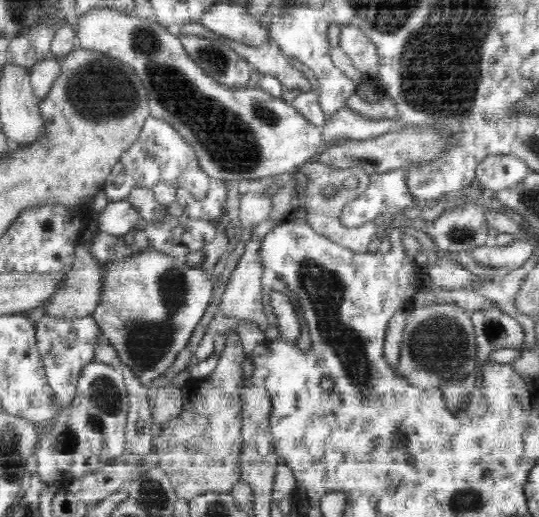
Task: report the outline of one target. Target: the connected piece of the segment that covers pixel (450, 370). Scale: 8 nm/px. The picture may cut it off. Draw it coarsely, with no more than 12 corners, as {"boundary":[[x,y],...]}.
{"boundary":[[465,287],[399,309],[385,361],[464,408],[477,387],[471,316],[496,307]]}

